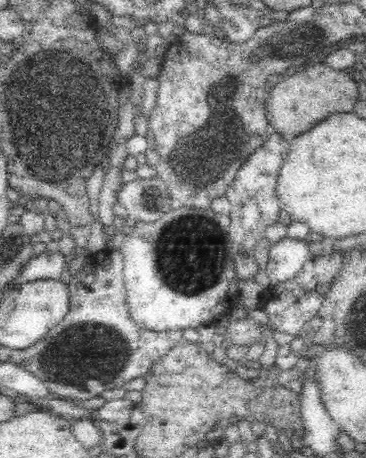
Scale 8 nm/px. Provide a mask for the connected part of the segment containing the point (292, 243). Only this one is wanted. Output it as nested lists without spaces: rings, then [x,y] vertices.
[[[288,236],[270,244],[268,264],[266,264],[270,286],[276,286],[296,276],[296,273],[313,257],[314,253],[310,243]]]

